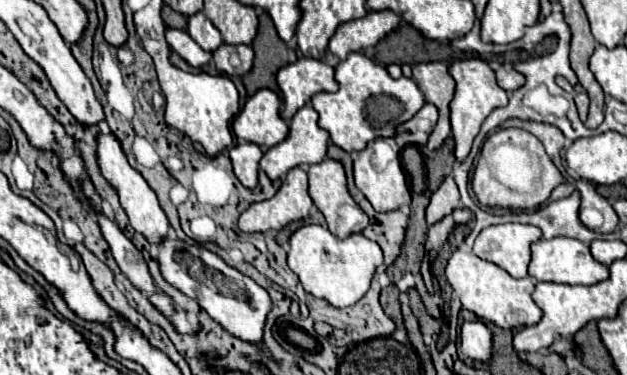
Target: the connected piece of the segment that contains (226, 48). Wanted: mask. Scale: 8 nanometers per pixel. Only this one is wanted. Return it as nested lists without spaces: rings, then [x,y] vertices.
[[[223,43],[213,51],[213,61],[223,75],[245,75],[253,65],[251,45],[227,45]]]

